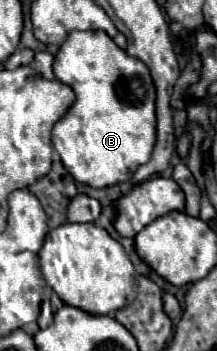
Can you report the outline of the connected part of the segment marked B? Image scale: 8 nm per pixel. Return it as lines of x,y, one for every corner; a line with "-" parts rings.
89,30
71,32
67,36
53,60
53,72
55,78
71,86
77,96
67,114
51,130
53,148
59,152
67,172
77,182
93,188
105,188
119,182
127,182
135,174
135,170
151,158
157,138
155,86
149,68
139,58
131,58
125,50
113,44
113,40
103,30

